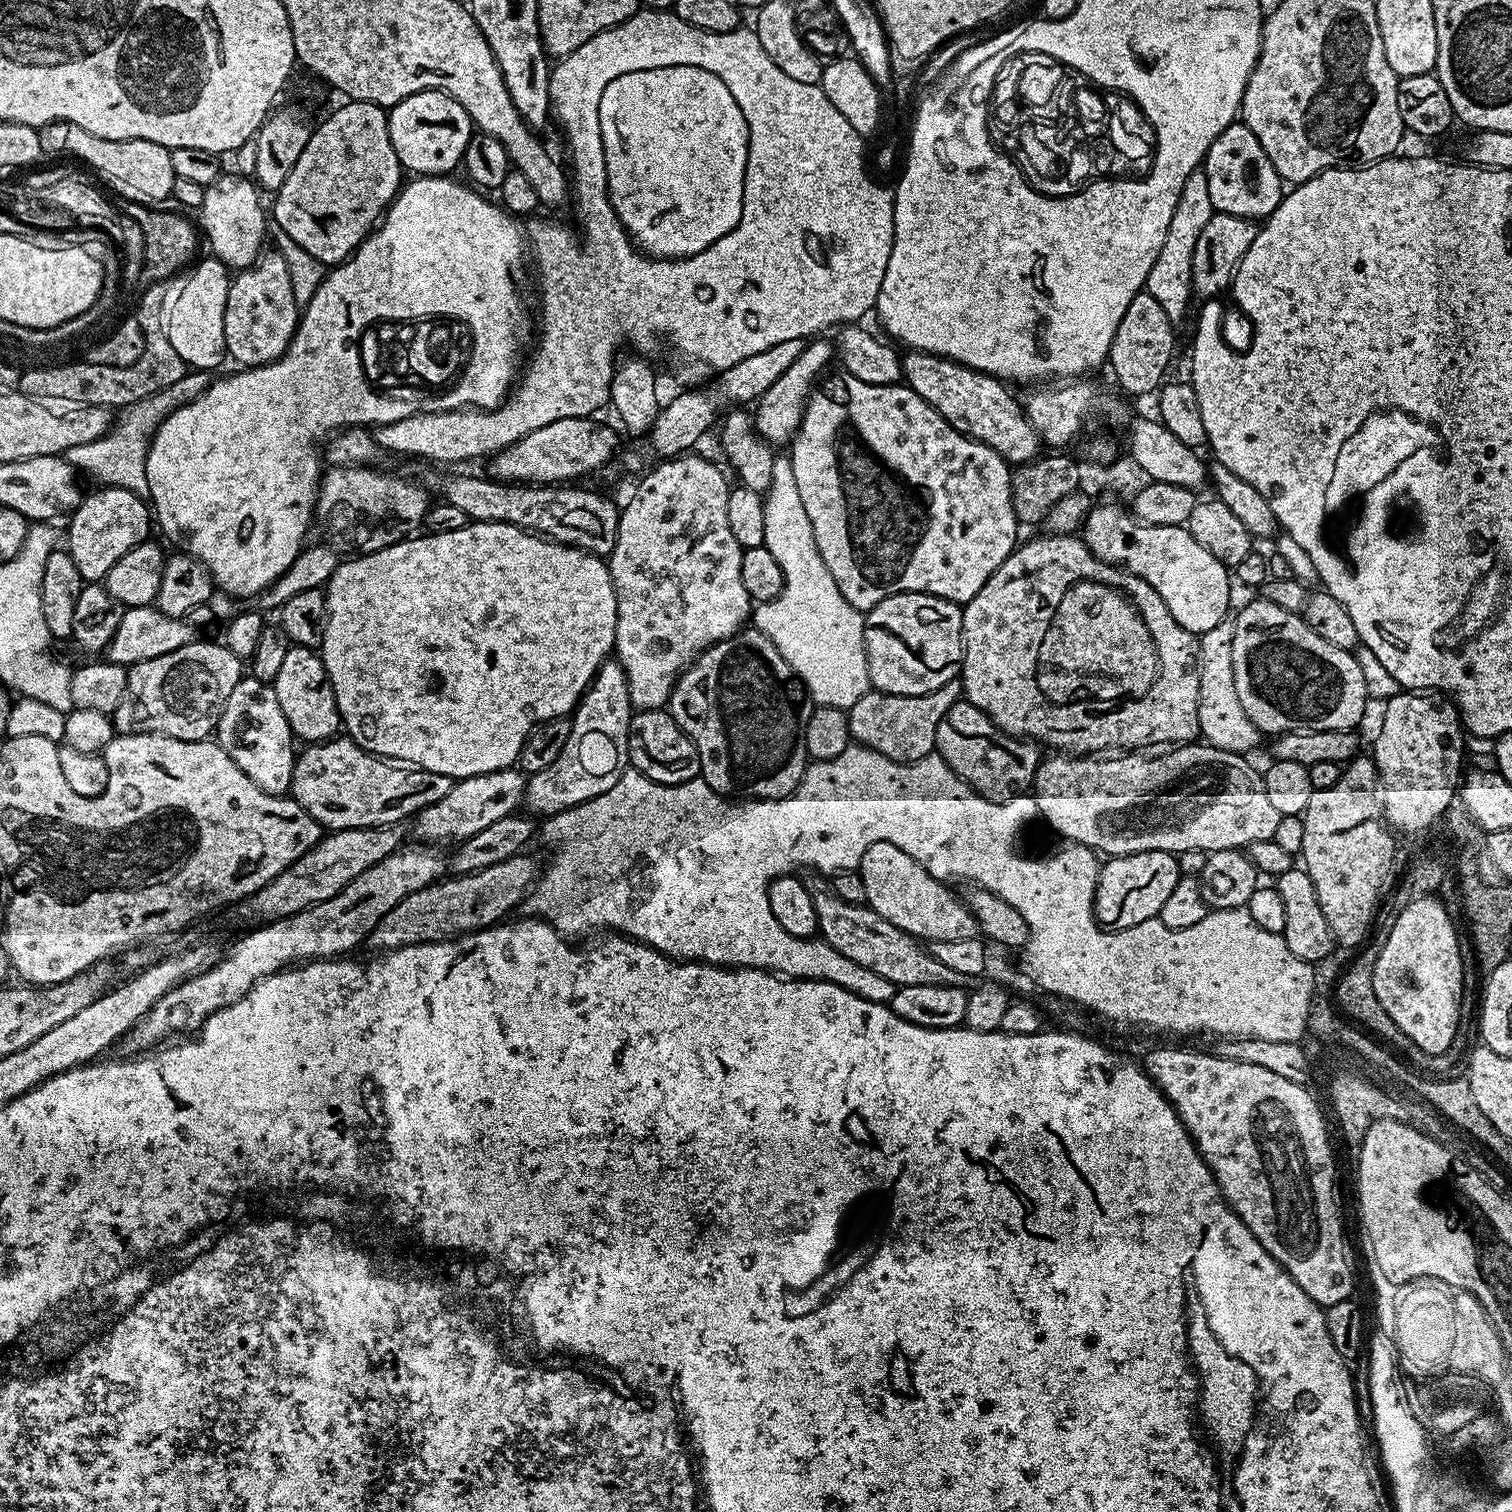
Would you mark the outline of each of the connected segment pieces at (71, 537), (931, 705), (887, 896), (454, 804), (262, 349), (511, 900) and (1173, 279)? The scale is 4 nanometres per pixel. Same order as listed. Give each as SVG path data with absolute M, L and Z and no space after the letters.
M100 486L81 499L75 512L71 513L68 524L68 544L66 551L74 558L74 566L78 566L78 574L85 582L103 581L106 574L122 558L122 554L130 554L134 546L145 543L148 536L148 520L150 524L150 508L128 489Z
M959 679L946 682L937 692L921 696L899 696L870 690L853 708L847 709L848 725L853 741L874 750L899 764L913 764L925 756L933 755L936 747L938 722L961 699L962 684Z
M874 842L874 846L862 854L858 871L866 885L867 907L911 936L924 942L954 942L977 935L976 919L963 899L955 896L945 881L934 878L922 865L914 862L906 850L898 850L898 846L890 842Z
M515 767L456 780L444 798L439 798L438 802L420 809L414 820L416 825L410 828L411 835L413 832L420 839L417 841L427 842L432 846L439 845L439 840L459 842L470 838L478 834L478 830L486 830L486 826L498 822L498 818L513 815L524 799L525 783L525 773Z
M279 250L261 251L254 263L247 268L241 268L231 277L228 293L226 294L226 314L222 322L224 331L224 350L229 357L237 360L237 365L244 368L257 368L262 364L268 364L277 360L289 341L292 340L296 326L300 323L301 309L294 298L294 290L290 286L290 270L286 270L286 262Z
M528 854L510 856L502 862L494 862L484 870L462 874L461 876L449 875L449 880L437 878L422 890L414 890L414 894L406 894L386 918L382 918L366 937L367 943L372 943L376 950L414 946L415 944L429 944L439 940L455 940L458 936L465 936L468 932L479 932L481 928L493 927L501 921L506 912L510 911L516 903L527 897L531 887L538 879L538 864L528 857Z
M1197 170L1186 178L1186 186L1180 188L1178 206L1174 206L1174 218L1170 218L1170 230L1166 230L1166 242L1162 242L1162 254L1148 275L1146 290L1161 304L1162 310L1173 322L1188 312L1188 299L1193 299L1192 263L1194 262L1194 245L1198 243L1198 234L1210 222L1214 209L1210 202L1210 190L1206 187L1206 174Z

